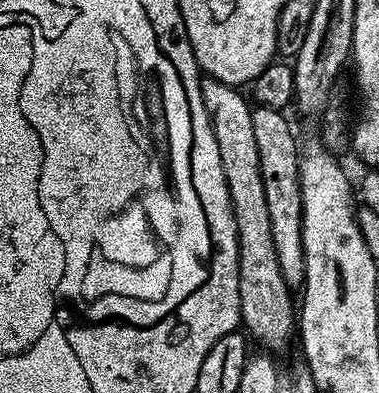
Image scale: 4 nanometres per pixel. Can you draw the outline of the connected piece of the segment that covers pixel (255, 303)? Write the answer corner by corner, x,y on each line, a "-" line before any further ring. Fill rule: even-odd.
209,78
202,80
202,101
210,119
210,125
220,146
220,162
224,166
224,178
230,195
230,205
234,211
236,234
238,235
238,285
240,286
241,323
246,324
245,331
255,336
262,344
284,344
290,335
296,332
296,300
292,290
280,274
280,262
276,258
276,249
272,243
272,226
268,219
268,206
264,199
264,182
260,182
260,153
256,150
256,137
252,130
252,104
241,96
239,89
232,84

